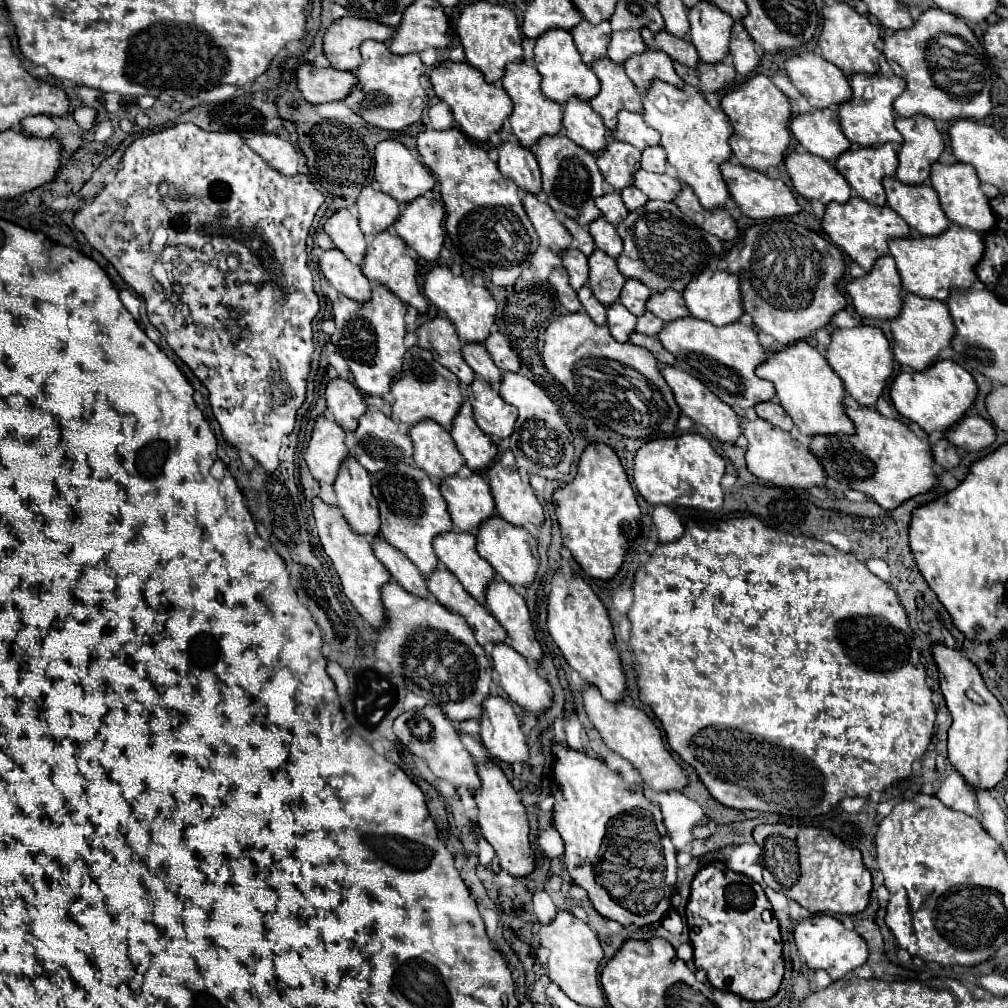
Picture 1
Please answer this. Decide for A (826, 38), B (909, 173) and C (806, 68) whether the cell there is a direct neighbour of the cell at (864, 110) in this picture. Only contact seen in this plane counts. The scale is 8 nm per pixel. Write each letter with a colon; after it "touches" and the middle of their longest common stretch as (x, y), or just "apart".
A: touches (863, 73)
B: touches (897, 130)
C: touches (850, 90)

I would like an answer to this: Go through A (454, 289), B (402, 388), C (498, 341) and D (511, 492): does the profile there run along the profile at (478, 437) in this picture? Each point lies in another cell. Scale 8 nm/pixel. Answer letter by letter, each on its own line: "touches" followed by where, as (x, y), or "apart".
A: apart
B: touches (457, 412)
C: apart
D: touches (491, 463)

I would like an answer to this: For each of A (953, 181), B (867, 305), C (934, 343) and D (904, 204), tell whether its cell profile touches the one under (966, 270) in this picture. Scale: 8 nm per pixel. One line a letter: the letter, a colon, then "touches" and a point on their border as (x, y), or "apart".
A: touches (966, 226)
B: touches (898, 272)
C: touches (925, 297)
D: touches (932, 235)

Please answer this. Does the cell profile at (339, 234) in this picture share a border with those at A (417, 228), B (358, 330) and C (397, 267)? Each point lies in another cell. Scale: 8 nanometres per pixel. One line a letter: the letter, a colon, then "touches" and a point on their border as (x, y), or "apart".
A: apart
B: apart
C: touches (364, 253)

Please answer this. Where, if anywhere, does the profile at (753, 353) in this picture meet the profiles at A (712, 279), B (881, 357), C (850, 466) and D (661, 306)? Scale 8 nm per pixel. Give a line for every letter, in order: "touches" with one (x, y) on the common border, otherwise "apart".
A: touches (712, 323)
B: apart
C: apart
D: touches (677, 318)

